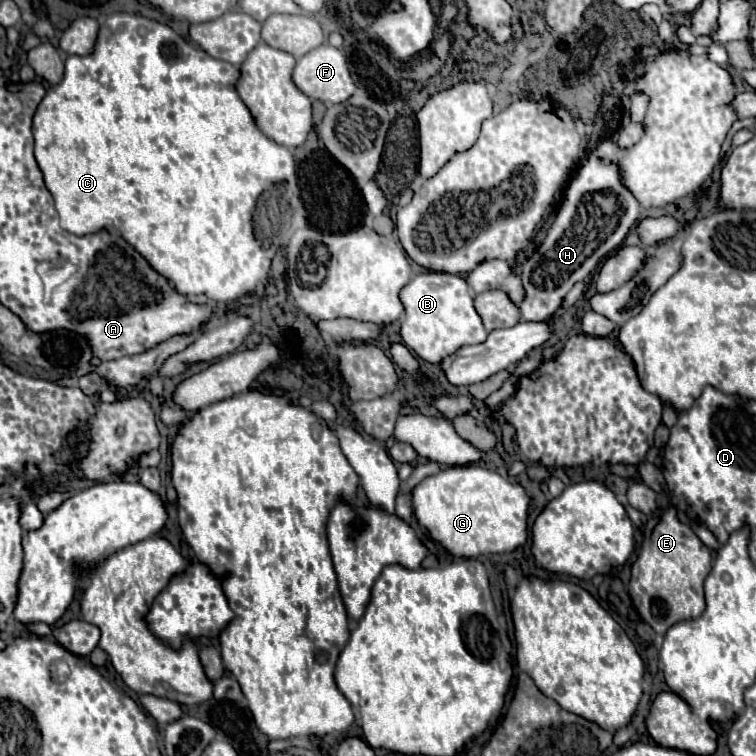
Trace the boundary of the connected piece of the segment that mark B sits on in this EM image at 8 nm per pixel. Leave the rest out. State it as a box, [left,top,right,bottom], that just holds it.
[400,272,486,364]

